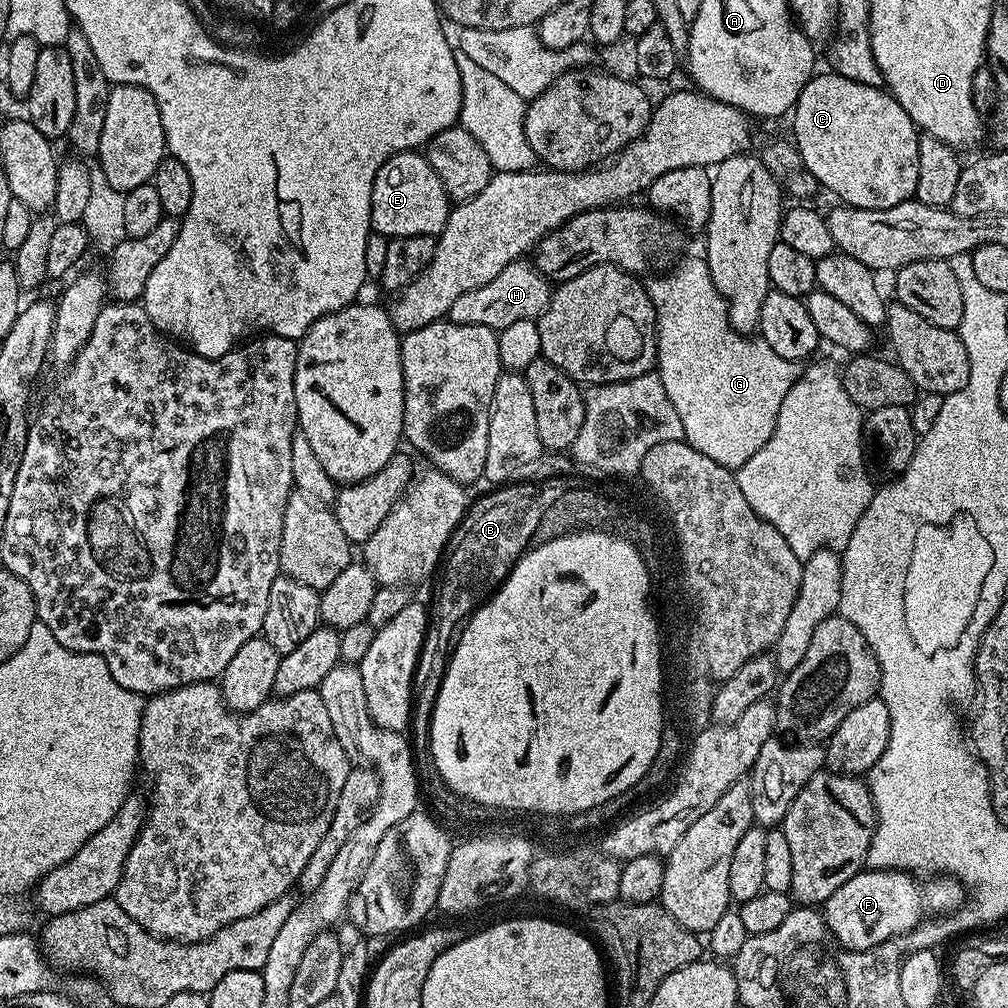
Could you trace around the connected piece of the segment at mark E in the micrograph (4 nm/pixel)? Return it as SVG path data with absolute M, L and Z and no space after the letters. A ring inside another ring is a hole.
M409 150L407 152L395 152L393 156L387 160L382 167L377 170L376 177L374 178L374 190L372 191L372 227L381 236L389 238L393 236L434 236L440 235L440 231L446 226L448 221L448 214L450 211L450 201L446 190L442 186L442 182L438 178L438 174L434 174L434 166L430 166L427 155L420 150Z

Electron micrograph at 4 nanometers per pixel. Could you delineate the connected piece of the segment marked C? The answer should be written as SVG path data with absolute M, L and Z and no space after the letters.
M835 74L820 75L813 75L808 81L790 116L796 149L800 151L806 170L814 174L817 185L821 189L829 188L840 199L837 201L853 208L882 210L913 199L918 186L921 133L910 114L906 114L892 93L884 88L862 86L862 82L850 82L850 78Z

